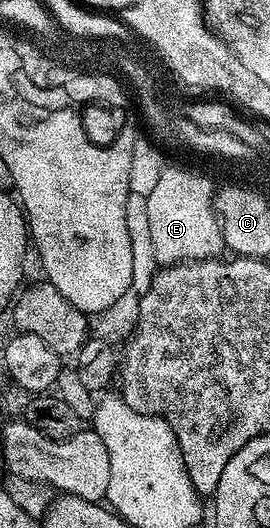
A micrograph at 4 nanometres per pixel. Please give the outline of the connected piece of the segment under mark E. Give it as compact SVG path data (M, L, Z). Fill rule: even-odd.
M173 163L161 173L158 184L147 196L149 231L152 232L154 254L160 266L166 267L188 261L218 258L226 245L215 210L216 186L201 173L195 173Z

